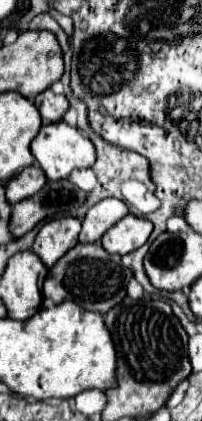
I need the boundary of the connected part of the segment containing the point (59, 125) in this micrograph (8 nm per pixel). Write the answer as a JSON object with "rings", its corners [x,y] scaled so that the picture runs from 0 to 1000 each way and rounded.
{"rings":[[[267,290],[198,304],[188,323],[158,333],[158,366],[188,380],[198,399],[228,409],[238,428],[337,423],[366,404],[455,399],[475,385],[475,356],[446,328],[396,318],[396,309],[337,299],[327,290]]]}

